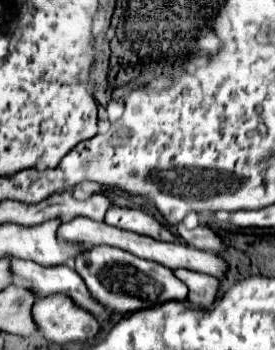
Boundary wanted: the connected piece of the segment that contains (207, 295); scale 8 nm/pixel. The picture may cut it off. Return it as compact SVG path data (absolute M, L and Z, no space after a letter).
M185 268L175 270L175 276L189 286L189 304L199 306L199 308L209 308L217 300L217 290L221 284L217 278L191 272Z

